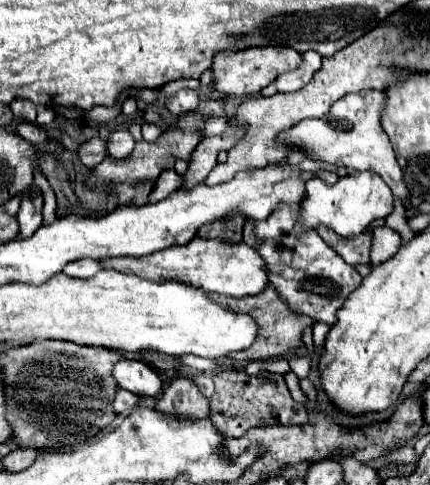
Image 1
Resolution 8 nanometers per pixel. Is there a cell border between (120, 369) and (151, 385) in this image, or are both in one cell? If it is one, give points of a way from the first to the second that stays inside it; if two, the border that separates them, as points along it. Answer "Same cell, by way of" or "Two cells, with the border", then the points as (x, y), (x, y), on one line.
Same cell, by way of (143, 382)

